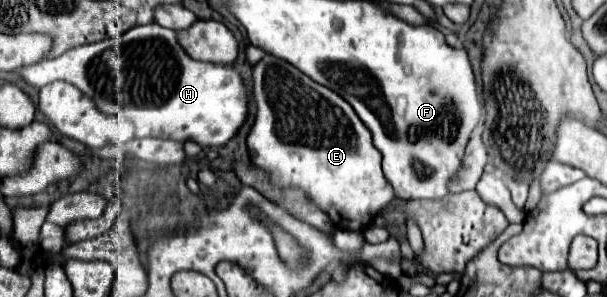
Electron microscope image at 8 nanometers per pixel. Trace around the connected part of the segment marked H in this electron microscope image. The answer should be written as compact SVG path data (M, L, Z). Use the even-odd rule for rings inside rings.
M159 24L135 26L119 38L71 48L57 58L47 58L39 64L23 68L21 76L33 86L45 86L55 80L71 82L81 92L91 96L101 112L123 114L127 120L131 120L135 124L137 138L153 136L181 142L193 140L201 146L223 146L239 134L241 126L249 116L249 94L241 74L225 64L201 62L191 58L179 44L177 32Z

